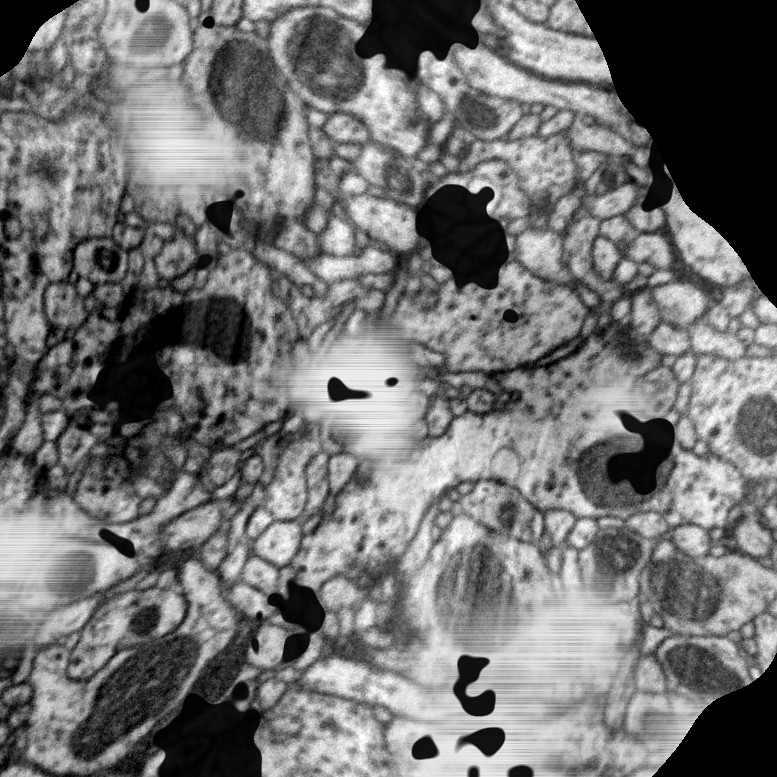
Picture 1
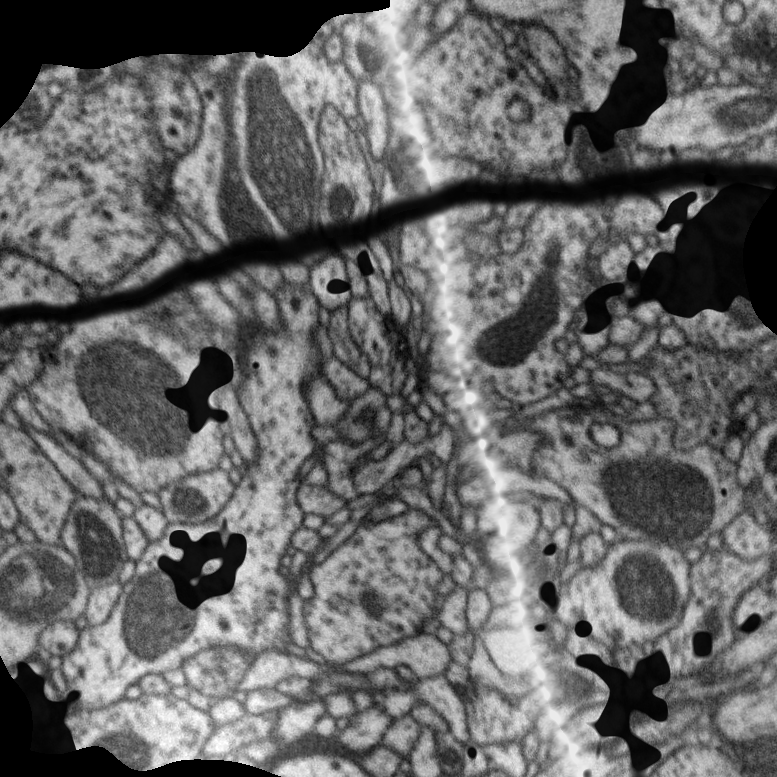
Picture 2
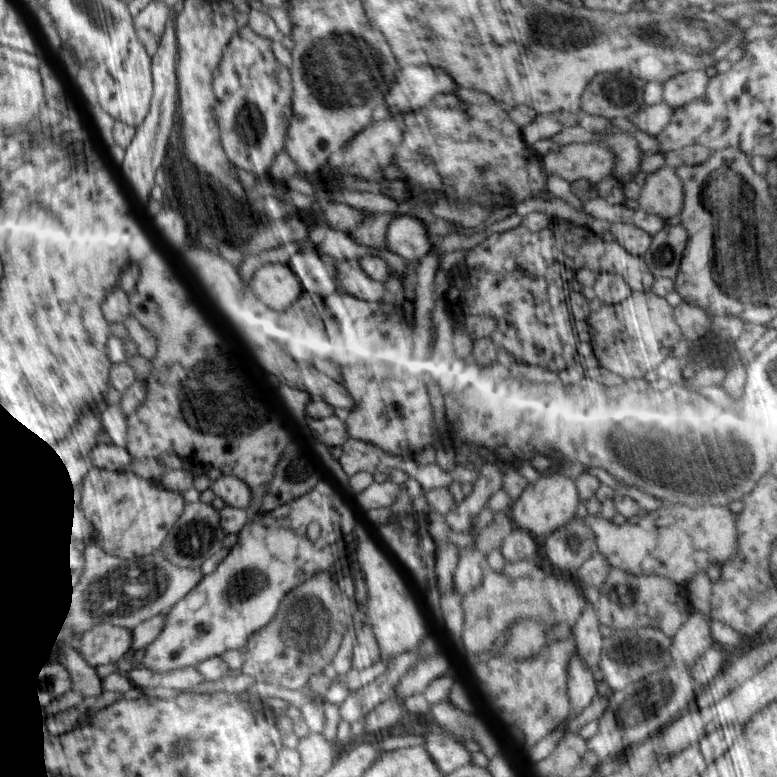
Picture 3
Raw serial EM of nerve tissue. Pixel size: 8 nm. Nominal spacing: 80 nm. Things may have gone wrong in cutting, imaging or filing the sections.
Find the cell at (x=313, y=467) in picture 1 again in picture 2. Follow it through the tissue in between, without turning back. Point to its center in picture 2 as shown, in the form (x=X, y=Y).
(x=340, y=331)

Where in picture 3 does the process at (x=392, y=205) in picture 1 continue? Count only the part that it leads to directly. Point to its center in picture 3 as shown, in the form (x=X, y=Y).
(x=550, y=503)

